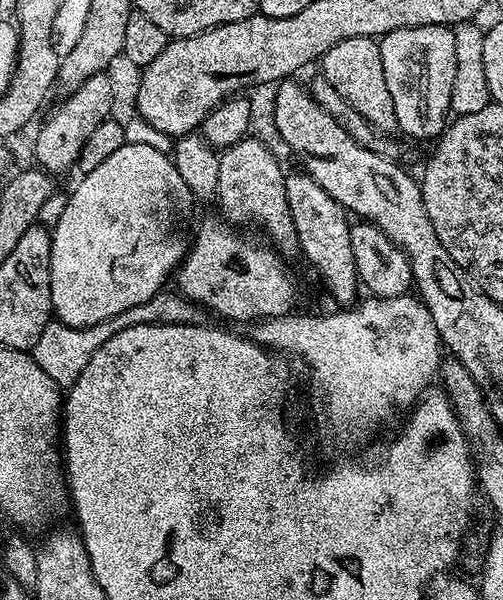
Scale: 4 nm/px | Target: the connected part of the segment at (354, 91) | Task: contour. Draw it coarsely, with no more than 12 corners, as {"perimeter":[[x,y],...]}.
{"perimeter":[[376,37],[344,38],[320,77],[368,122],[396,127]]}

